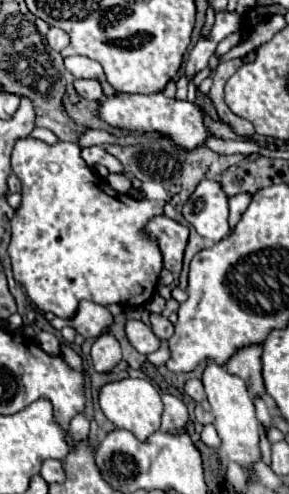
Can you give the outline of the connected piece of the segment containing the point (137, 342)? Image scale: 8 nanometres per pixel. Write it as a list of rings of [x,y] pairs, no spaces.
[[[127,321],[125,325],[127,329],[127,339],[129,343],[143,355],[149,355],[153,351],[159,349],[161,341],[159,337],[151,331],[151,327],[147,327],[143,321]]]

